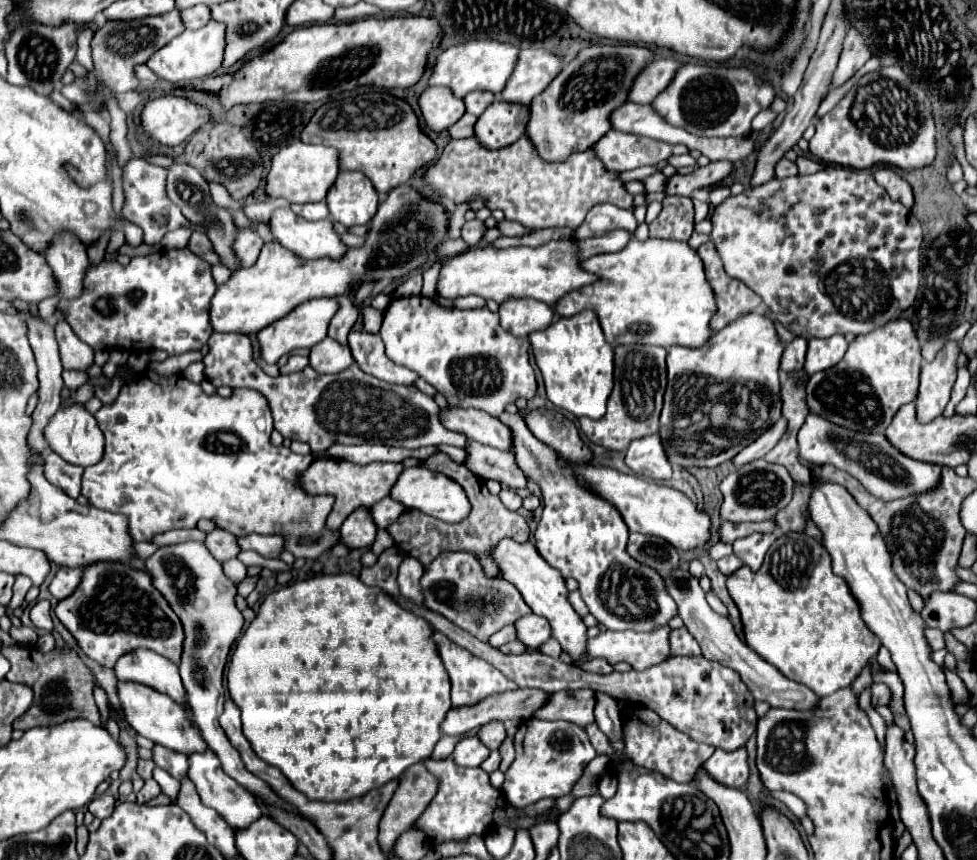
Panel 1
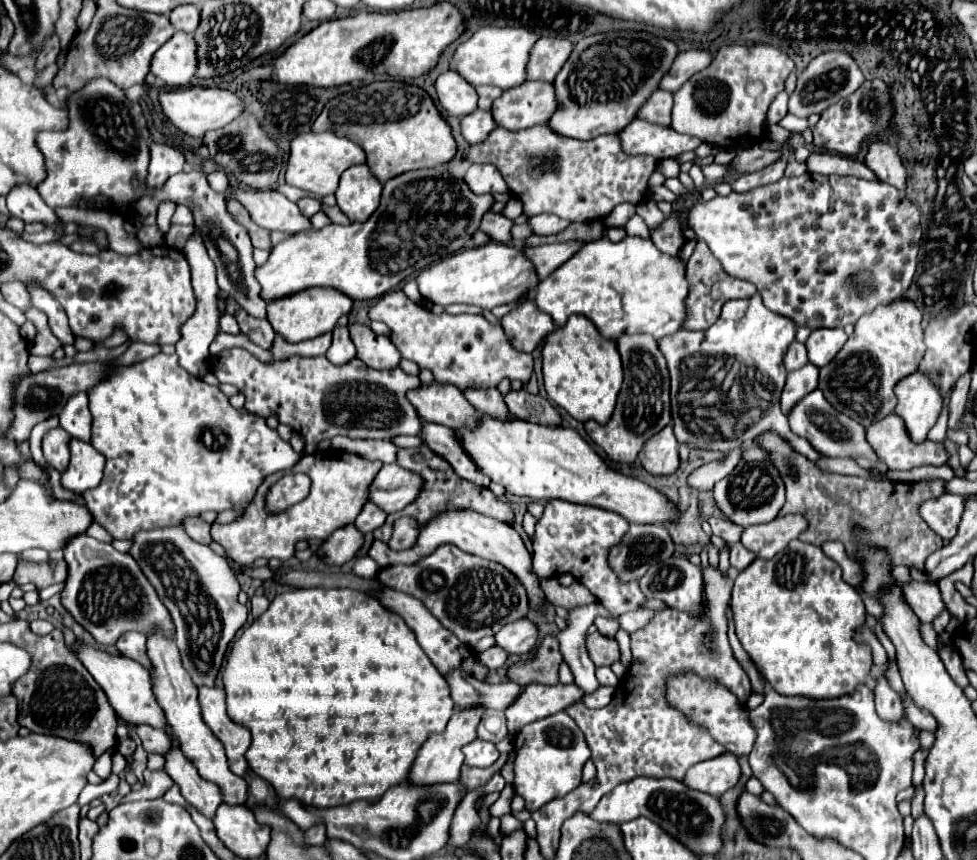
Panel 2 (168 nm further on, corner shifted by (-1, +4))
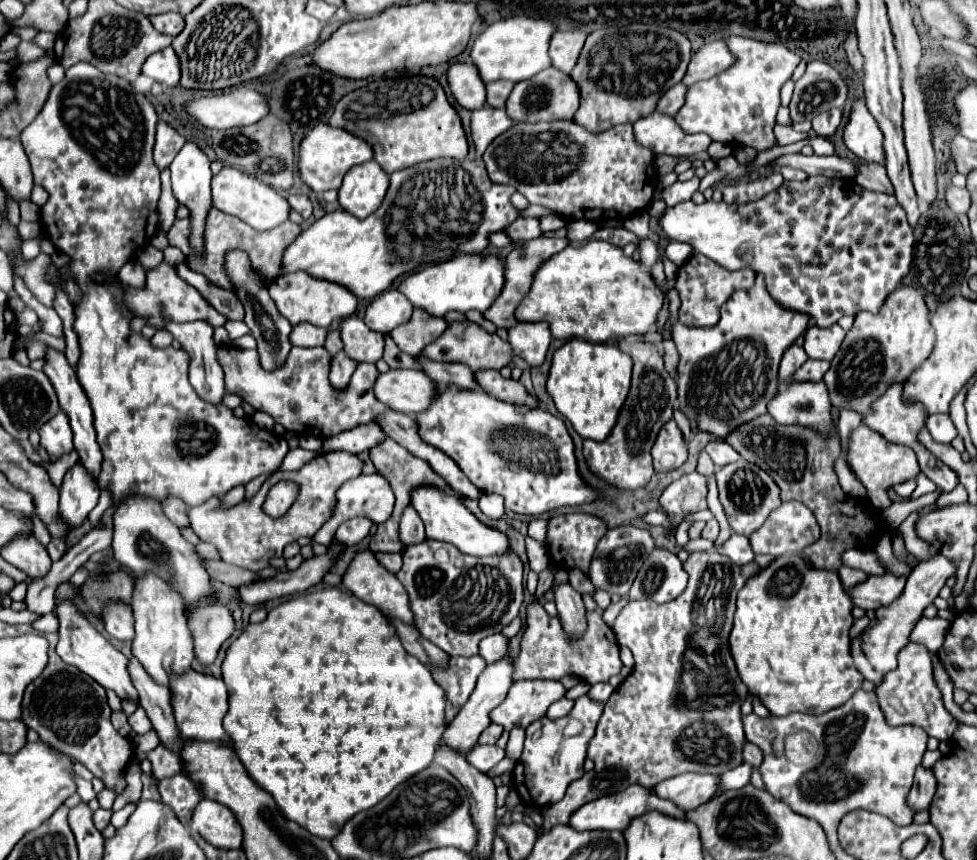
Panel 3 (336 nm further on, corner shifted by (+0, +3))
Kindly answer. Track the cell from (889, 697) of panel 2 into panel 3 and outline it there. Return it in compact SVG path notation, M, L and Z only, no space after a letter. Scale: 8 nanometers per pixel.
M935 553L931 559L919 563L913 569L913 573L907 579L903 595L895 603L891 603L889 607L877 609L877 617L869 623L869 629L865 629L861 635L863 655L859 655L859 641L853 641L855 645L851 647L855 667L863 673L863 677L867 681L877 685L877 683L881 683L881 675L885 675L885 671L891 671L893 667L897 667L897 653L909 643L907 637L909 637L911 629L915 627L915 623L921 619L923 609L933 603L933 599L943 589L945 581L953 575L957 575L957 567L953 567L953 563L949 563L949 559L945 559L945 555Z

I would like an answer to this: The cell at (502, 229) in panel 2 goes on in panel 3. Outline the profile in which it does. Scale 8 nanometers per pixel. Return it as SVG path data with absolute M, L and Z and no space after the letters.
M515 219L509 227L505 227L507 237L517 243L517 241L527 241L527 239L537 239L541 237L541 229L539 229L539 221L537 219Z

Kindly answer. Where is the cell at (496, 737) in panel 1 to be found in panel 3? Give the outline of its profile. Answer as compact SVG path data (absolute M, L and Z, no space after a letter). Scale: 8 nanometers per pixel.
M491 723L483 733L481 733L481 737L479 737L479 743L487 743L487 745L493 745L493 743L497 743L497 739L501 737L501 733L503 733L503 727L501 725L497 725L497 723Z

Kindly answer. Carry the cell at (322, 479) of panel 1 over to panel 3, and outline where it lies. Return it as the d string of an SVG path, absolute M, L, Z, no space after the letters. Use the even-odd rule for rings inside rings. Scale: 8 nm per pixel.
M331 451L331 453L317 455L315 459L311 459L297 471L277 471L271 477L267 477L259 493L249 503L241 501L233 509L223 511L219 509L219 499L213 497L203 505L193 507L189 511L191 529L201 537L201 541L213 543L219 549L221 559L225 563L231 563L231 565L237 565L249 571L263 571L271 557L283 555L283 547L287 543L297 541L299 537L313 537L315 531L321 529L321 525L333 517L333 509L337 503L337 489L345 481L359 477L361 471L363 471L363 463L357 455L351 455L345 451ZM279 479L289 479L289 481L299 483L301 491L299 491L297 501L291 505L291 509L281 519L271 519L263 513L261 505L265 501L269 487L275 485Z

